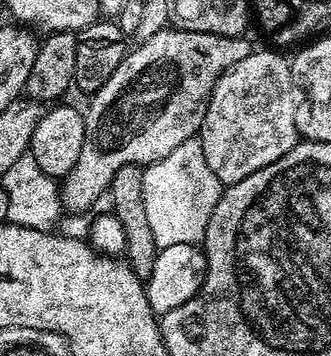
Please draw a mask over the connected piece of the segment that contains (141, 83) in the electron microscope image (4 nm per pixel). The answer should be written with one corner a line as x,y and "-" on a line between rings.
165,29
143,40
136,45
140,47
133,51
131,48
118,69
110,73
110,81
94,92
91,96
92,104
86,107
82,153
78,153
74,169
70,169
70,173
59,184
61,208
68,213
91,212
99,198
107,192
110,181
114,181
114,173
118,173
122,165
147,165
162,161
162,157
178,149
182,141
193,138
204,120
214,85
233,65
238,61
246,61
246,57
252,54
253,44
248,44
246,40
244,35

